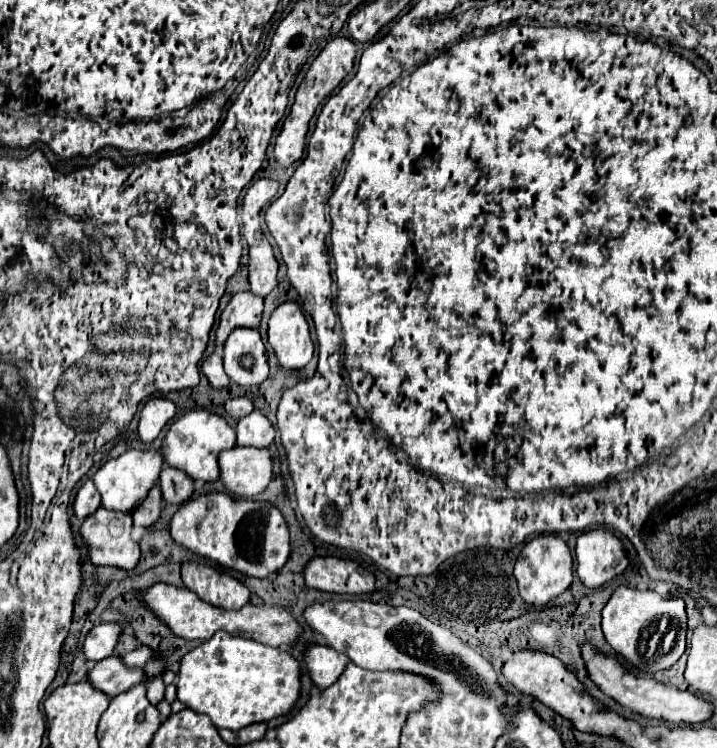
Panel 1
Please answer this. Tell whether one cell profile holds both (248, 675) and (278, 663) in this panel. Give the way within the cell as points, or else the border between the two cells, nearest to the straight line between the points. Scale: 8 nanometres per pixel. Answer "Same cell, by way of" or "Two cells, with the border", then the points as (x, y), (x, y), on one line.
Same cell, by way of (265, 679)

